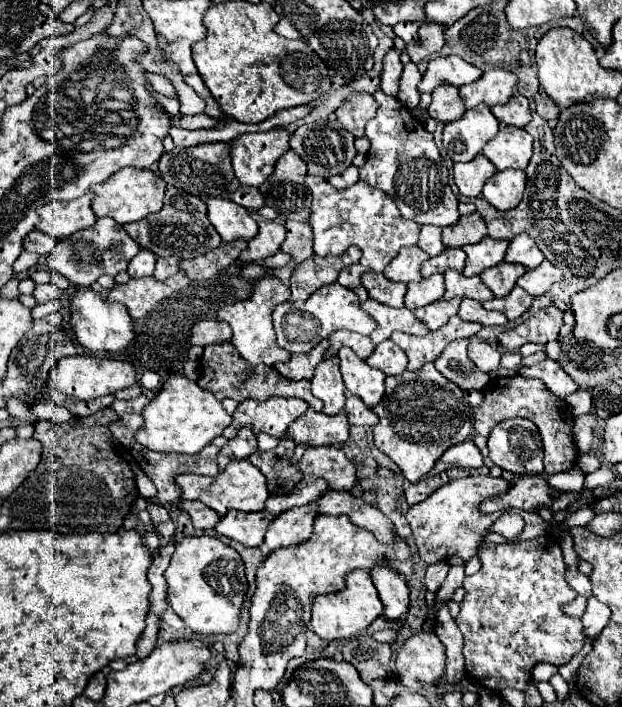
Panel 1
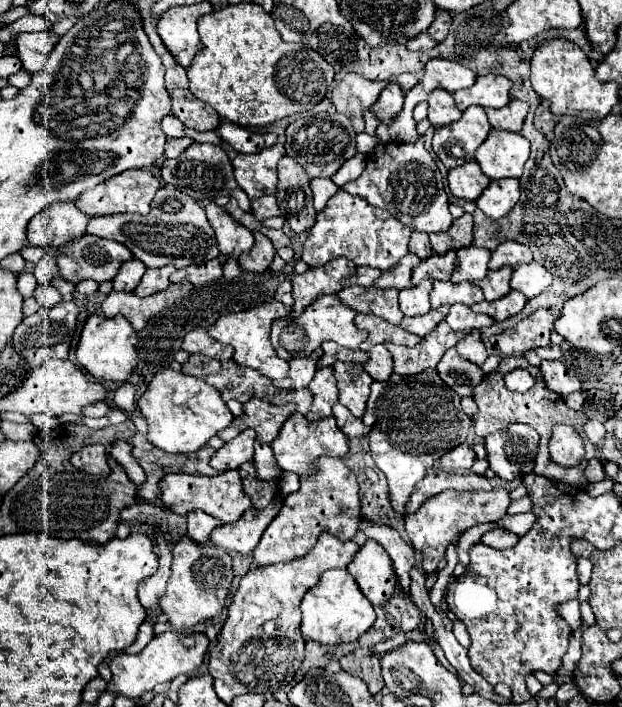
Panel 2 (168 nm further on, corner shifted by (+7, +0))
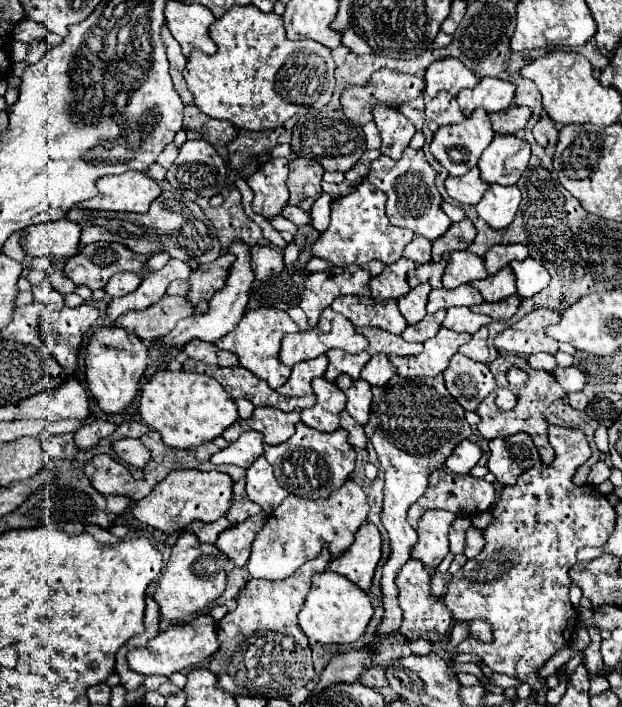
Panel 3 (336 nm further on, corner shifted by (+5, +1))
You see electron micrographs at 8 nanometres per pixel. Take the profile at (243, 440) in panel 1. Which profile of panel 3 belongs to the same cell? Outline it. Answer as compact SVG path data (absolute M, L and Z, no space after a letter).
M245 431L235 443L231 443L227 449L221 449L211 457L213 465L239 465L243 469L251 467L251 463L263 453L263 439L259 431Z

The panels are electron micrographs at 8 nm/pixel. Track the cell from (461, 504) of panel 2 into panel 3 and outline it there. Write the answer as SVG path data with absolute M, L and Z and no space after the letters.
M429 509L419 519L417 543L411 551L413 559L419 559L425 567L435 569L447 555L447 531L455 521L455 513L445 509Z

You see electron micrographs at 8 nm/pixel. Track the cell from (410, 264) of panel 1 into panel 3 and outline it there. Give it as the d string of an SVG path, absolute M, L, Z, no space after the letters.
M405 257L387 265L381 275L377 275L369 281L371 297L377 301L383 301L383 299L399 299L399 297L407 295L407 291L409 291L407 273L413 267L415 267L415 263Z

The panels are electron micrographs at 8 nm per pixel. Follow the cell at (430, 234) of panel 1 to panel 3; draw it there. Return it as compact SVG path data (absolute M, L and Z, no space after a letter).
M415 235L413 241L405 247L403 257L415 261L417 265L431 261L431 241L425 239L425 237L421 237L421 235Z

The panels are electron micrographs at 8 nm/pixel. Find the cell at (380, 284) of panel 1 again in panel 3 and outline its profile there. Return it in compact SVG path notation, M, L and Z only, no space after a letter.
M343 295L337 297L331 307L341 315L347 315L353 325L371 325L395 335L401 335L407 327L405 317L399 313L397 299L391 301L375 301L371 297L359 295Z

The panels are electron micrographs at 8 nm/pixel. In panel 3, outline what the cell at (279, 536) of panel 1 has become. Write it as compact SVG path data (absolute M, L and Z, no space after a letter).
M347 479L337 491L327 499L311 501L297 495L289 495L265 521L261 531L255 537L253 551L247 563L251 577L257 579L285 579L297 571L305 561L315 559L321 547L327 543L333 551L333 557L339 557L355 539L357 529L367 521L369 503L363 489Z

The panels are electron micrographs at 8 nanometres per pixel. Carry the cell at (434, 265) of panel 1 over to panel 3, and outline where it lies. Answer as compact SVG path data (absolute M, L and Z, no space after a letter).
M443 255L443 259L439 263L425 263L425 265L417 265L413 271L409 271L407 275L407 281L411 287L417 287L421 283L429 283L431 287L443 287L441 285L441 277L443 277L443 271L447 267L447 261L449 261L449 255Z

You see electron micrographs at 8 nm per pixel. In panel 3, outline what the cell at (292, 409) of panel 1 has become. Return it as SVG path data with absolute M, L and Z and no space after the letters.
M255 407L253 415L249 419L237 419L233 425L229 425L221 437L227 443L233 443L239 439L241 433L245 433L245 429L255 429L259 433L263 433L263 443L267 445L279 445L283 441L287 441L287 437L293 435L293 427L295 423L301 421L299 411L279 411L275 407Z

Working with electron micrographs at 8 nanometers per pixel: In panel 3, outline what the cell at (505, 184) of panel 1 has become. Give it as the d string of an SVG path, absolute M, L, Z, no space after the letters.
M491 185L475 207L489 227L505 229L513 221L519 201L521 191L517 185Z

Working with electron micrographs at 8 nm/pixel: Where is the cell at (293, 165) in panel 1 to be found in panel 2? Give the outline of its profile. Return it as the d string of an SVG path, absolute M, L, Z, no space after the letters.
M285 156L279 166L279 208L287 214L287 222L293 232L307 232L317 218L313 208L313 192L309 188L309 176L293 158Z

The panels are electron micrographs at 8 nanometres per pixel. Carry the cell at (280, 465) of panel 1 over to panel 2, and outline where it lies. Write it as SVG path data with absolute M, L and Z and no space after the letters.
M245 462L245 464L241 464L241 468L239 468L239 476L241 476L243 492L251 498L251 506L253 506L253 508L259 510L259 508L265 508L267 504L273 502L277 484L275 484L275 482L269 482L269 484L265 484L265 482L257 482L253 462Z

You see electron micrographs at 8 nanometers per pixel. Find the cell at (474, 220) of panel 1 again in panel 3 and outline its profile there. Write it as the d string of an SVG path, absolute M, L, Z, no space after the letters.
M463 219L459 223L453 223L449 231L433 241L433 261L439 261L443 253L451 253L457 249L467 249L469 243L475 239L475 227L471 219Z

